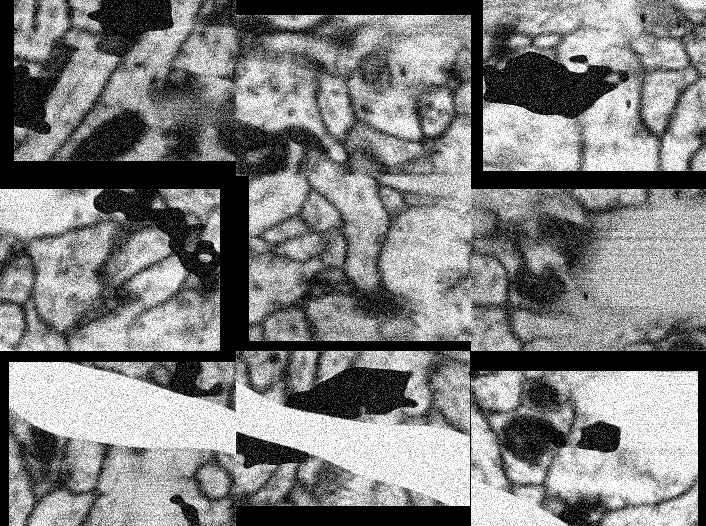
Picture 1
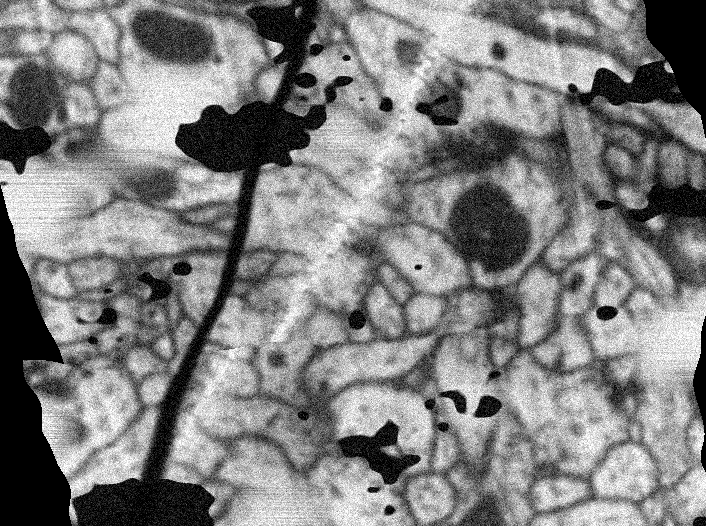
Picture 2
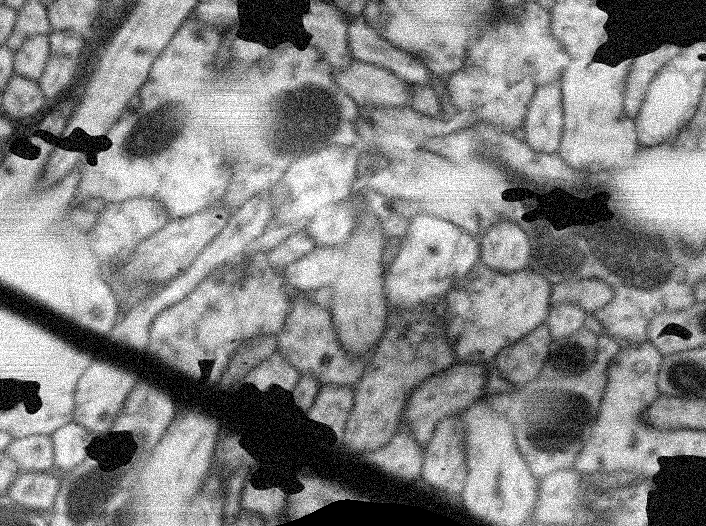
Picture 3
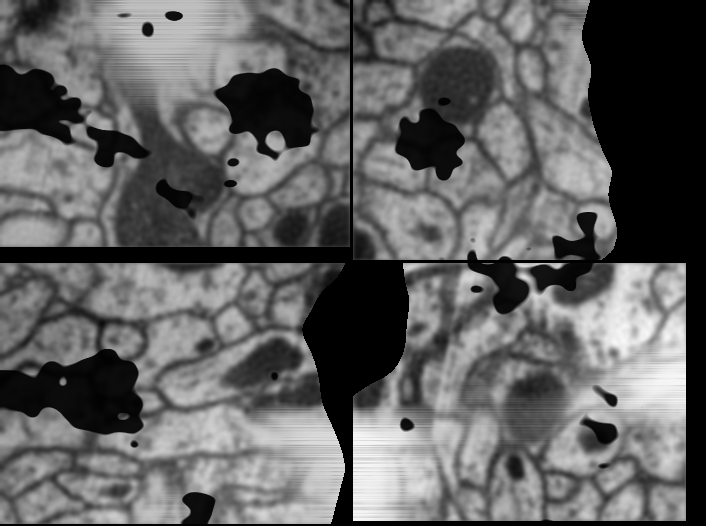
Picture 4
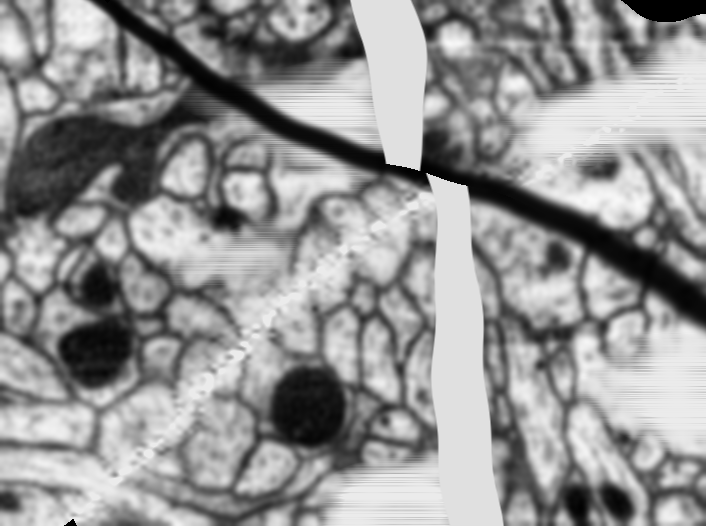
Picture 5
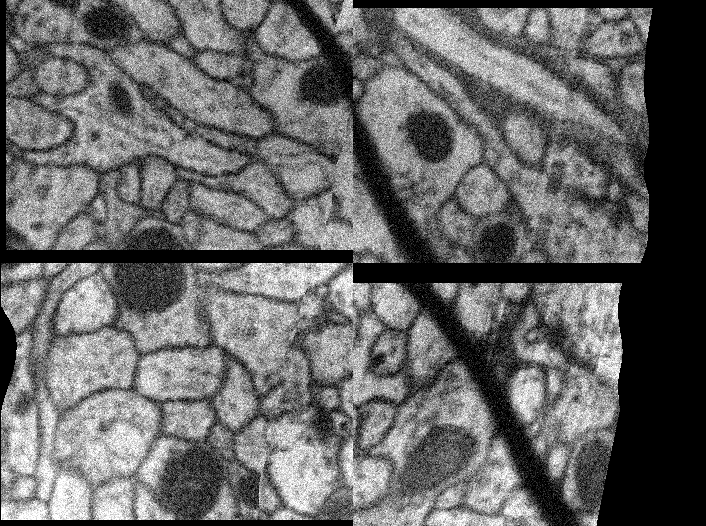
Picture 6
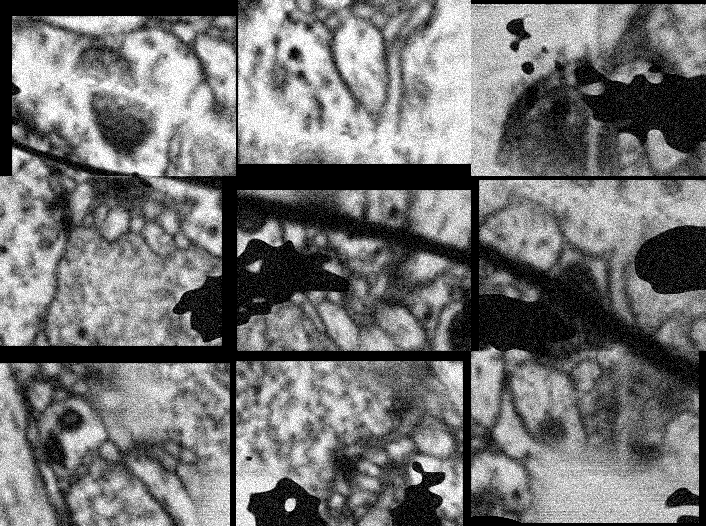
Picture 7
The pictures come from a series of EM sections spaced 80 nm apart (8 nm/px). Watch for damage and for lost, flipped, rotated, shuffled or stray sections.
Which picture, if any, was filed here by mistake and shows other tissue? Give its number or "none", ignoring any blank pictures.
7

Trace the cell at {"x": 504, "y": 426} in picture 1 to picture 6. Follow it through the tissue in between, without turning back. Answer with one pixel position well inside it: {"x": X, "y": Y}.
{"x": 190, "y": 477}

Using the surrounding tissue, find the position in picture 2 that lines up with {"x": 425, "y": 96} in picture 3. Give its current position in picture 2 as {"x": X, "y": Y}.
{"x": 512, "y": 343}

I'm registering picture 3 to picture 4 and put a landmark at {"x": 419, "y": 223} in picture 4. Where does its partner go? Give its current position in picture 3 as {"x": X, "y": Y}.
{"x": 496, "y": 493}

